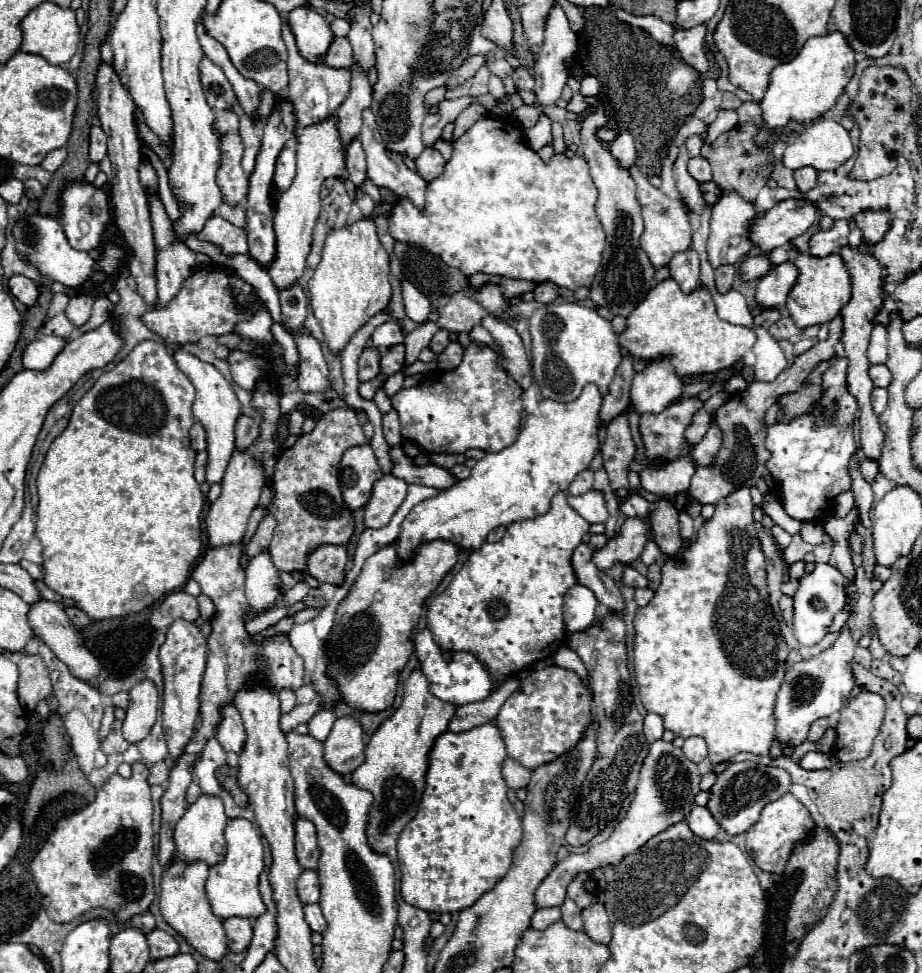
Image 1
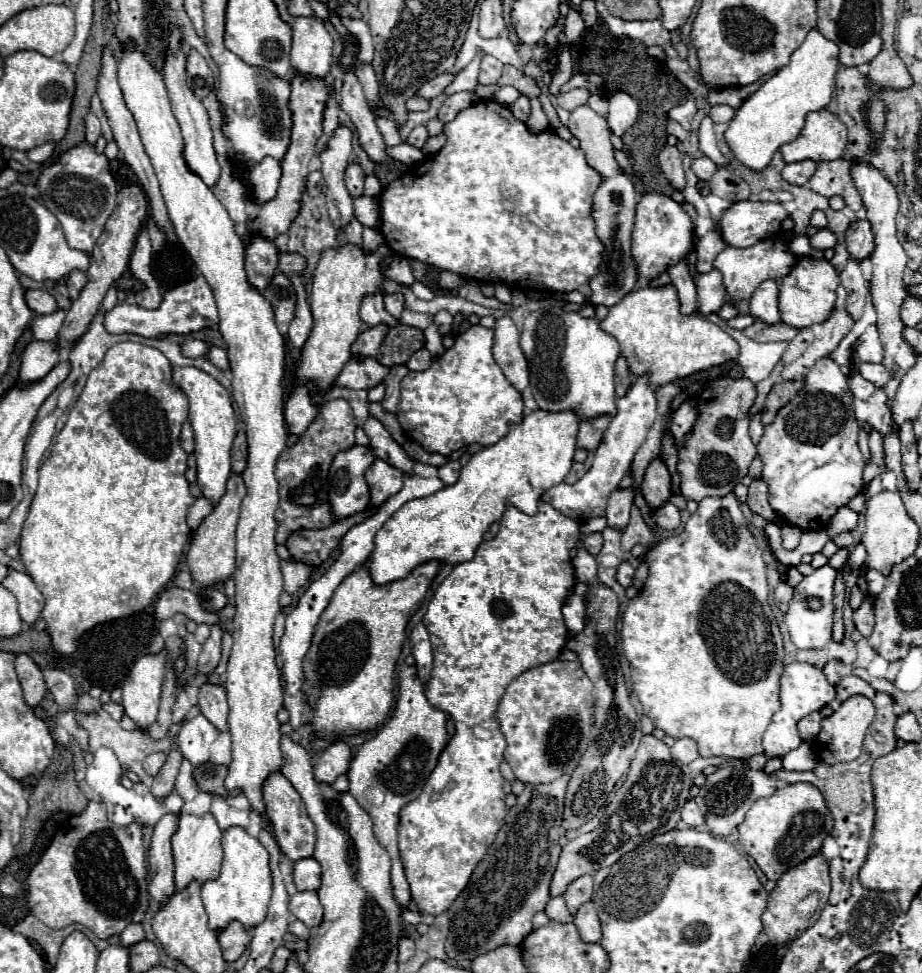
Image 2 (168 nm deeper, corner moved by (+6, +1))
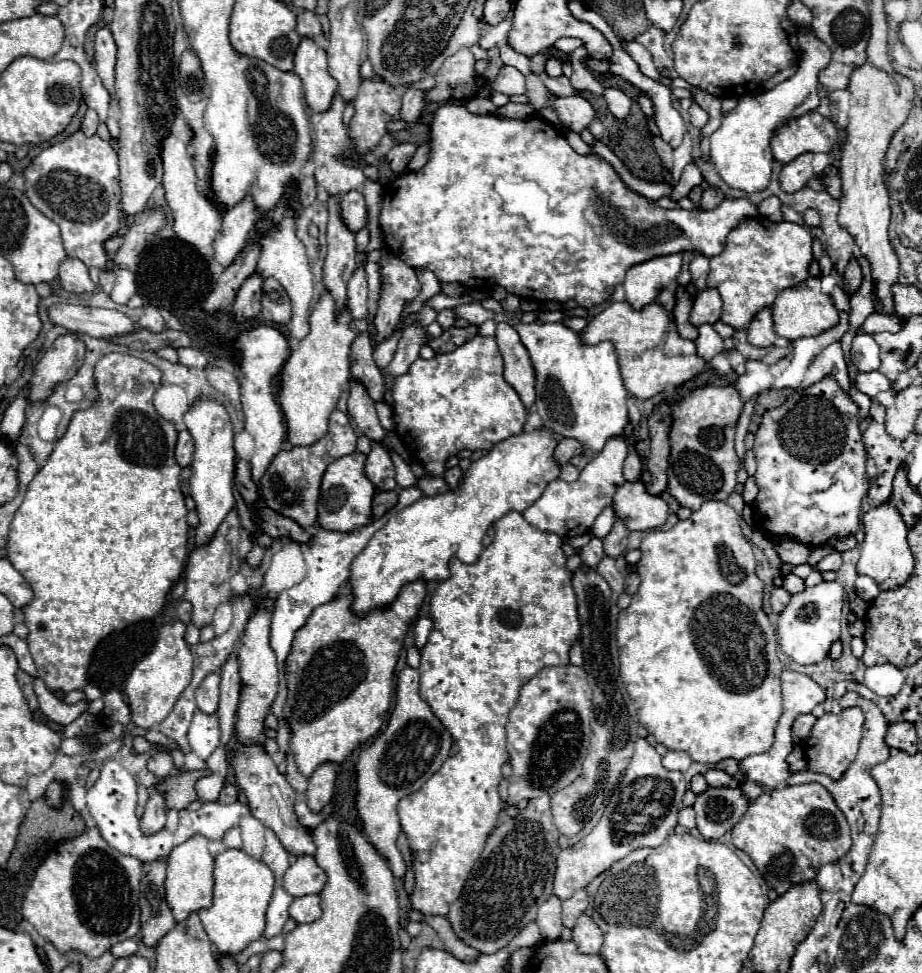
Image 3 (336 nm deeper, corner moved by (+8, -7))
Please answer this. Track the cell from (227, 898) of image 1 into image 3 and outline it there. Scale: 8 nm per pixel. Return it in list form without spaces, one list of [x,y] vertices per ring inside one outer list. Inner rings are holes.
[[[227,849],[215,857],[215,891],[213,905],[199,911],[199,919],[209,935],[209,941],[219,953],[241,953],[249,943],[265,931],[265,911],[273,893],[273,871],[259,859],[241,849]]]

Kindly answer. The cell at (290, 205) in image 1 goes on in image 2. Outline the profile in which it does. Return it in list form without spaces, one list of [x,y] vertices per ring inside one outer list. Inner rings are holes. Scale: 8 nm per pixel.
[[[357,197],[355,199],[355,217],[363,227],[377,227],[379,225],[379,205],[371,197]]]

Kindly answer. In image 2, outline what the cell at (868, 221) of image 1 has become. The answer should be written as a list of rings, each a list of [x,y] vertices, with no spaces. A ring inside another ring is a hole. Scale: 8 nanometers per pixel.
[[[859,219],[849,225],[849,231],[845,233],[845,245],[855,261],[863,261],[873,253],[873,233],[867,219]]]

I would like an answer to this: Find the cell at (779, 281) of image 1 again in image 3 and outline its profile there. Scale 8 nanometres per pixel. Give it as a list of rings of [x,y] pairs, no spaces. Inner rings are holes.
[[[763,307],[751,321],[749,329],[747,329],[747,339],[751,345],[757,347],[769,347],[773,345],[773,341],[777,339],[777,333],[773,329],[773,317],[771,317],[771,309]]]

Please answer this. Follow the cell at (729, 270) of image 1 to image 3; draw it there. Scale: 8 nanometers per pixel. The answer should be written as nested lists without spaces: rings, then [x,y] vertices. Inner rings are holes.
[[[703,289],[697,293],[695,303],[693,303],[693,311],[689,315],[689,323],[693,323],[695,327],[703,325],[703,323],[717,323],[721,317],[721,297],[717,293],[717,289]]]

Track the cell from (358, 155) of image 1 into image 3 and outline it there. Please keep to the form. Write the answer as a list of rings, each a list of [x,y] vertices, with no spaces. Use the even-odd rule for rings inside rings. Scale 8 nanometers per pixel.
[[[349,191],[341,195],[341,211],[343,211],[343,221],[347,223],[347,227],[351,227],[351,231],[357,233],[361,227],[365,227],[367,205],[359,191]]]

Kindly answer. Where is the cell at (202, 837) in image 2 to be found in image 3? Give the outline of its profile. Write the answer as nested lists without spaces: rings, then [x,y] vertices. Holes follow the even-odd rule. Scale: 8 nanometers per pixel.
[[[193,835],[185,843],[177,845],[167,857],[167,881],[165,899],[171,907],[175,921],[187,919],[189,913],[211,905],[213,899],[213,855],[209,853],[209,839],[203,835]]]

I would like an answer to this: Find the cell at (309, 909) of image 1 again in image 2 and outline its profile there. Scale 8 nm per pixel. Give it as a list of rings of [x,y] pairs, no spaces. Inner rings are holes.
[[[303,891],[303,893],[295,893],[289,901],[289,911],[303,921],[309,929],[317,927],[323,919],[323,907],[317,899],[315,891]]]

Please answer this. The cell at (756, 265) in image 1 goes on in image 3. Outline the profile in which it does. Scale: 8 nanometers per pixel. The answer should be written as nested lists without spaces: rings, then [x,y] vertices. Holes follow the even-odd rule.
[[[761,215],[733,229],[725,251],[711,259],[707,277],[707,287],[715,287],[723,299],[721,321],[735,329],[745,329],[759,309],[773,305],[779,291],[803,283],[809,277],[807,267],[813,259],[811,245],[813,235],[805,227],[787,221],[771,223]]]

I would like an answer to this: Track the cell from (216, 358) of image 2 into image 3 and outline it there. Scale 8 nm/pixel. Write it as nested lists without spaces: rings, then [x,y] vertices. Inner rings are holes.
[[[195,347],[177,349],[177,351],[179,351],[179,363],[183,363],[187,367],[201,367],[201,369],[205,369],[209,365],[209,359]]]

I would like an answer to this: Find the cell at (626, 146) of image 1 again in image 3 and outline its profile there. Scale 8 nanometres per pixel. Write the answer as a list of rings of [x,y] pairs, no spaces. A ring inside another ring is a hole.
[[[605,89],[605,95],[603,95],[603,97],[605,97],[605,101],[607,101],[609,111],[611,111],[619,121],[627,119],[633,101],[631,101],[623,91],[619,91],[619,89]]]

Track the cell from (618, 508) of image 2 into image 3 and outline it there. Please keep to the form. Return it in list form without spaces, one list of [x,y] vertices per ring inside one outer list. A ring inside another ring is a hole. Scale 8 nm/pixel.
[[[621,519],[615,521],[611,533],[603,539],[603,547],[605,553],[609,557],[621,557],[627,551],[627,537],[629,537],[629,529],[625,527],[625,523]]]

